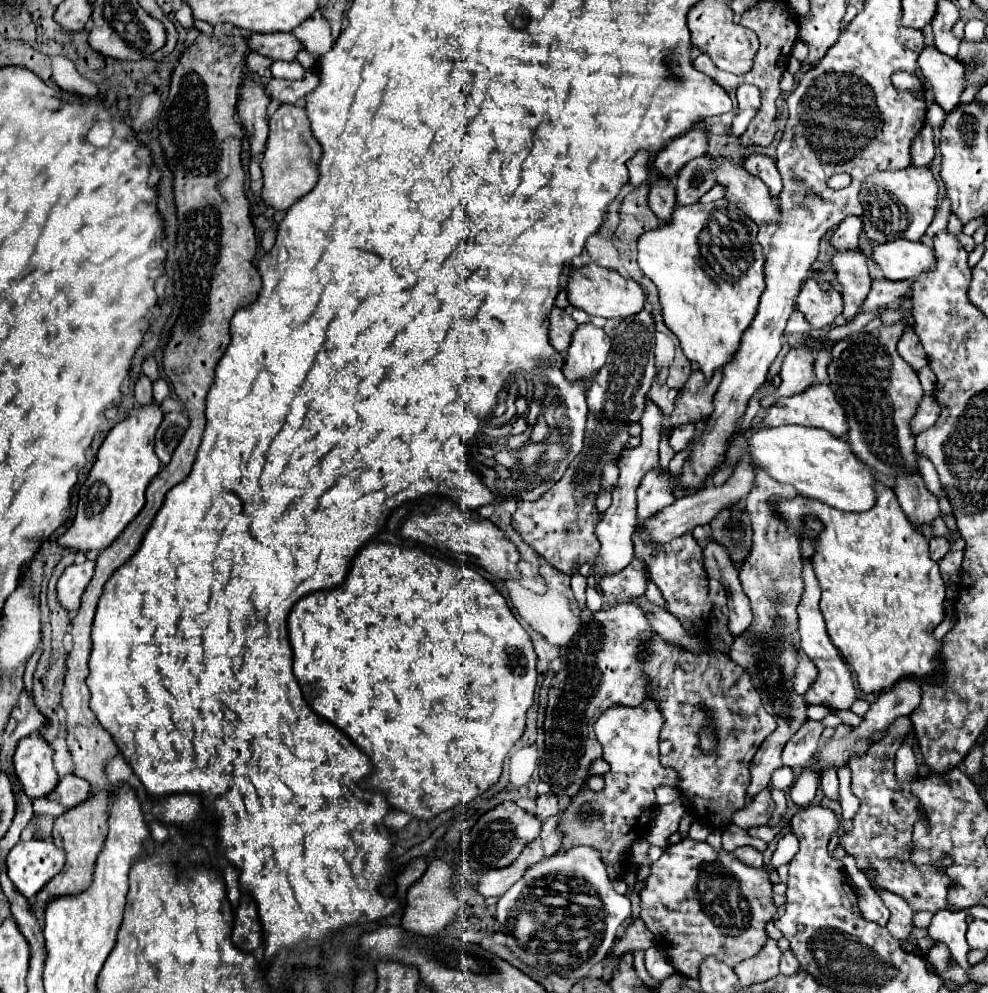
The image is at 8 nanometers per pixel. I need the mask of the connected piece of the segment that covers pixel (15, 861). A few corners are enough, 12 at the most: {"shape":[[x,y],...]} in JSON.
{"shape":[[52,839],[18,841],[8,877],[32,899],[64,867]]}

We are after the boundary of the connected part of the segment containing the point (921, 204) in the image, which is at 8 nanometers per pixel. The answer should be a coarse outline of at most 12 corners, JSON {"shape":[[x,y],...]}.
{"shape":[[928,167],[880,171],[862,185],[870,241],[920,241],[936,215]]}

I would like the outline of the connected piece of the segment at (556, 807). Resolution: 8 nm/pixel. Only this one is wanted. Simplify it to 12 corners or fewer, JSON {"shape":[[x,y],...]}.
{"shape":[[554,793],[538,797],[536,817],[546,819],[562,811]]}

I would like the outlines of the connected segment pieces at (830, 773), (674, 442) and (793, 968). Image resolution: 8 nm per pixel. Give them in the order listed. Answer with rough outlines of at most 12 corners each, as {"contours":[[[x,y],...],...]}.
{"contours":[[[836,769],[822,771],[822,791],[826,797],[838,801]],[[694,425],[672,429],[670,445],[678,453],[692,439]],[[792,951],[782,955],[780,973],[790,977],[800,971]]]}

